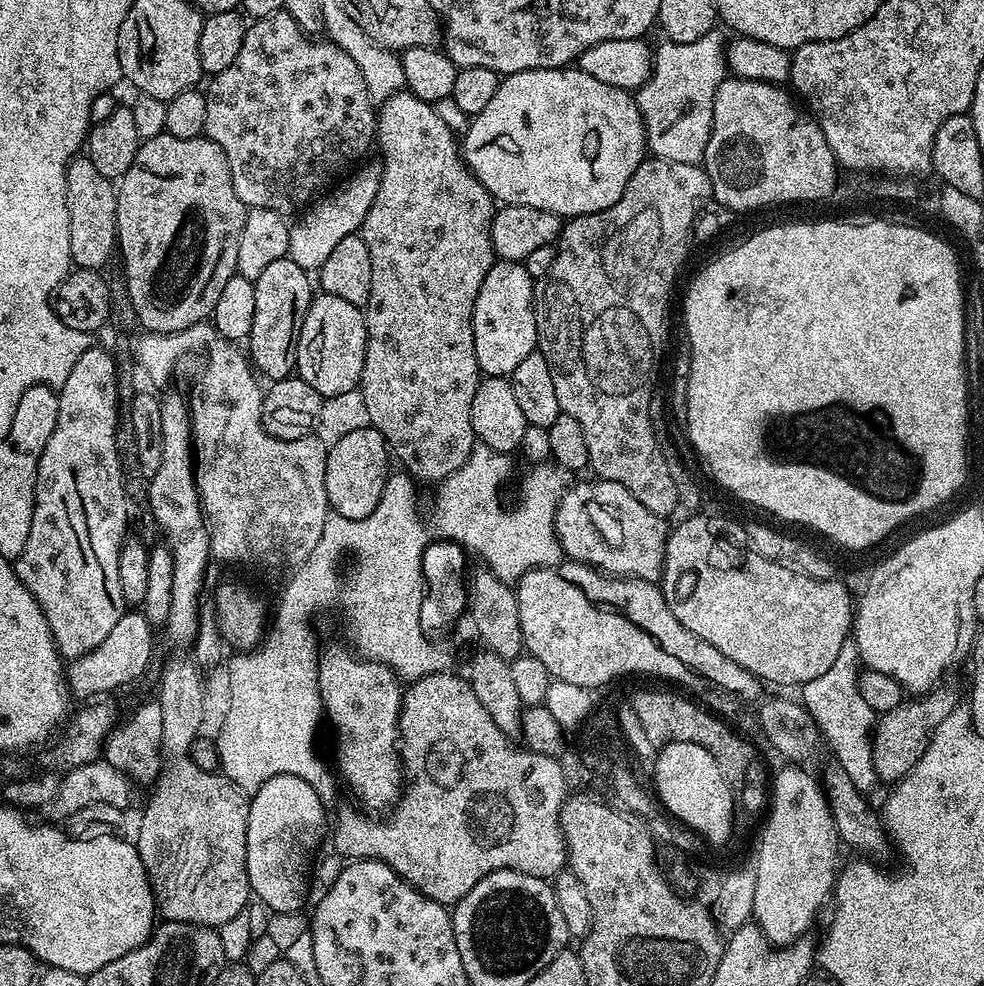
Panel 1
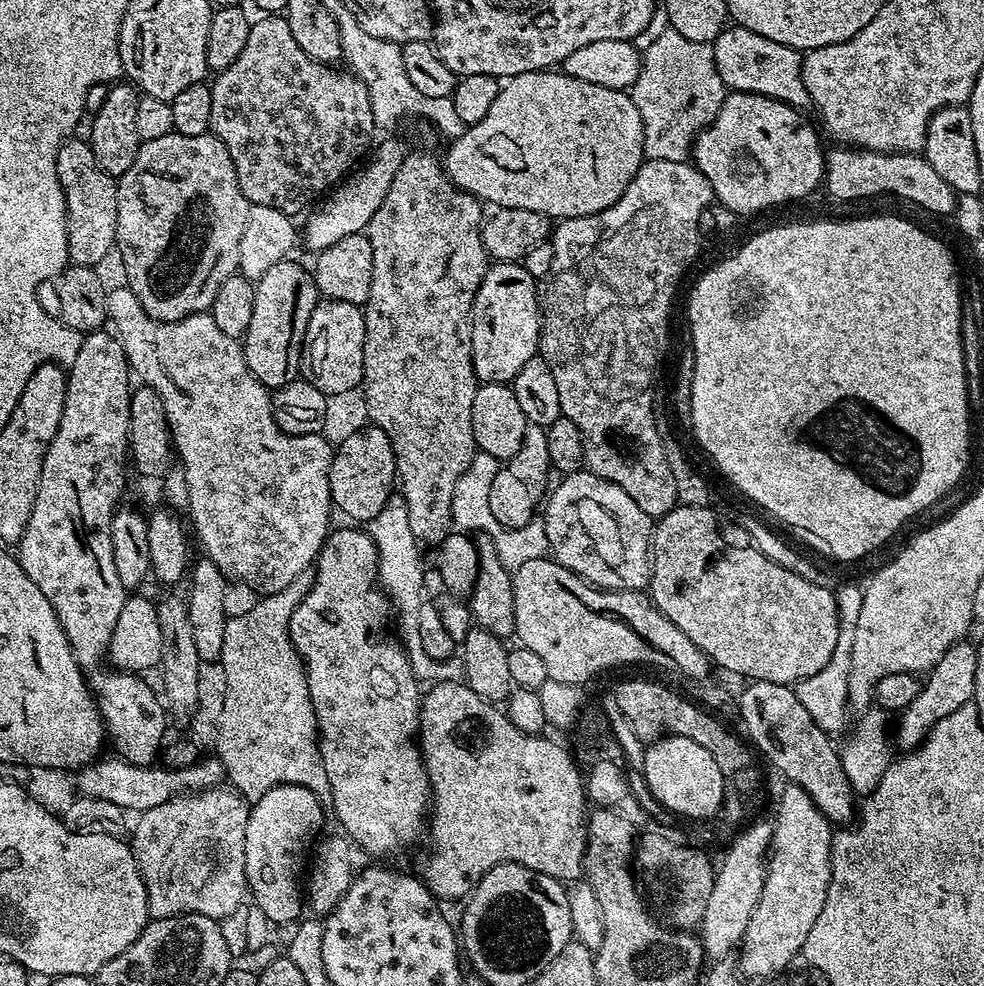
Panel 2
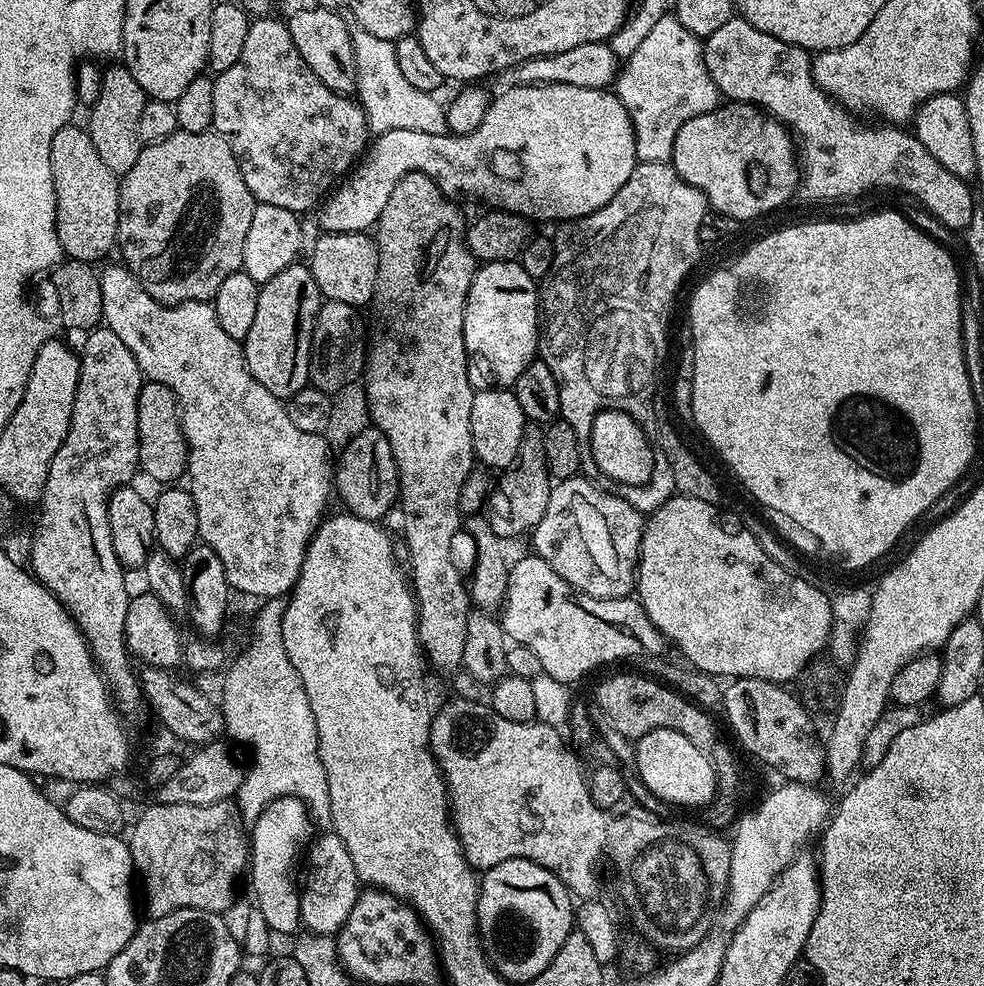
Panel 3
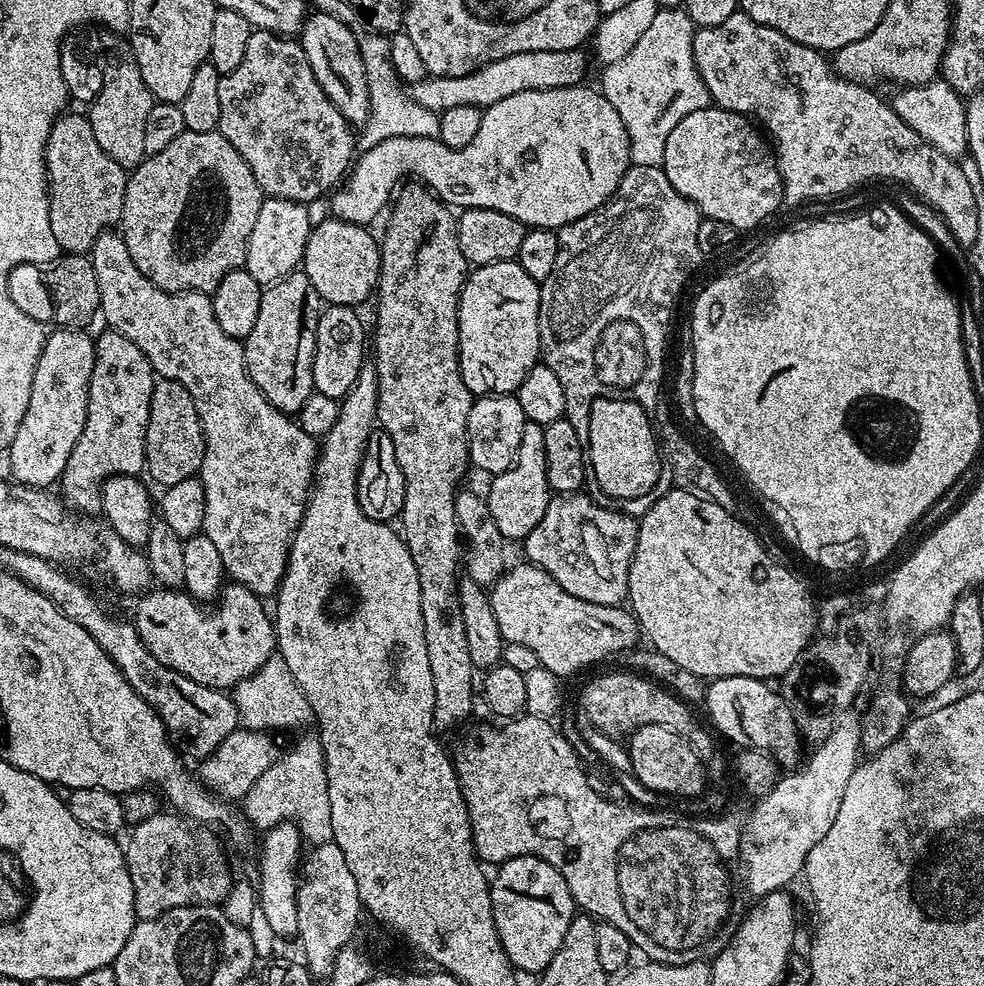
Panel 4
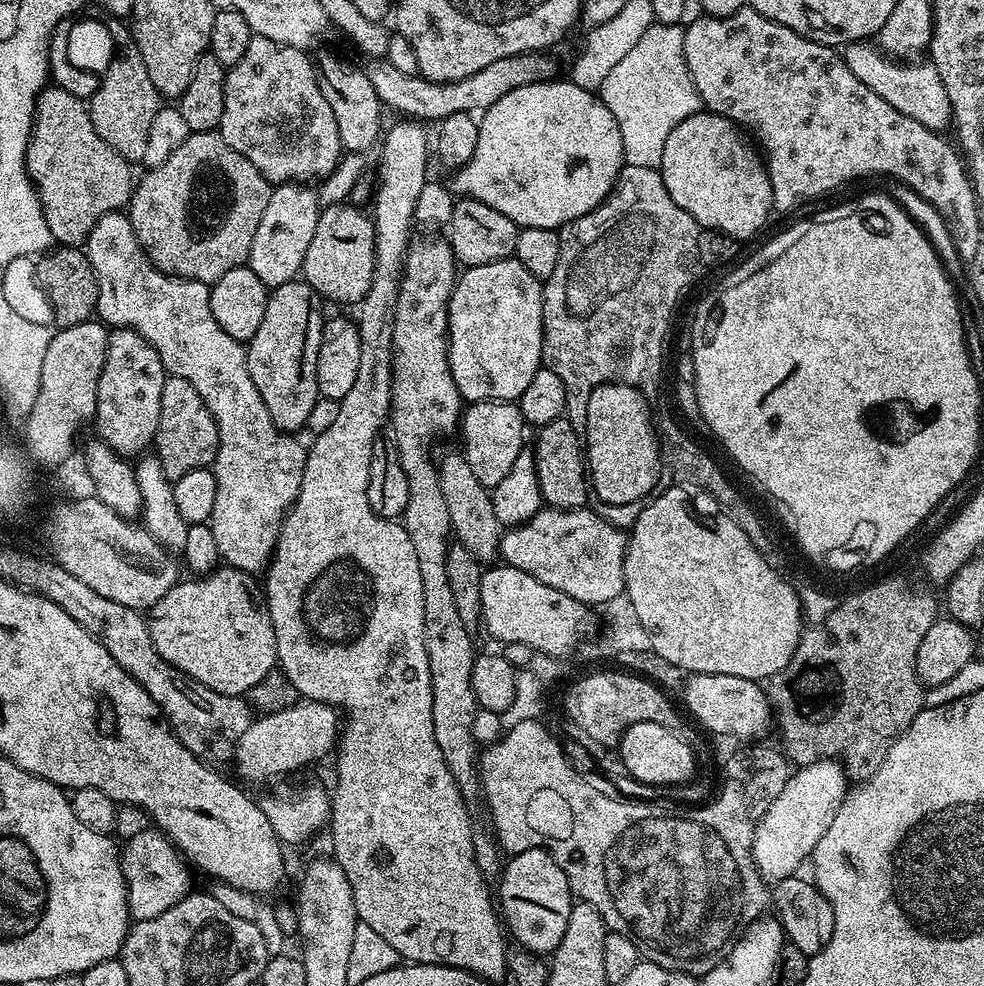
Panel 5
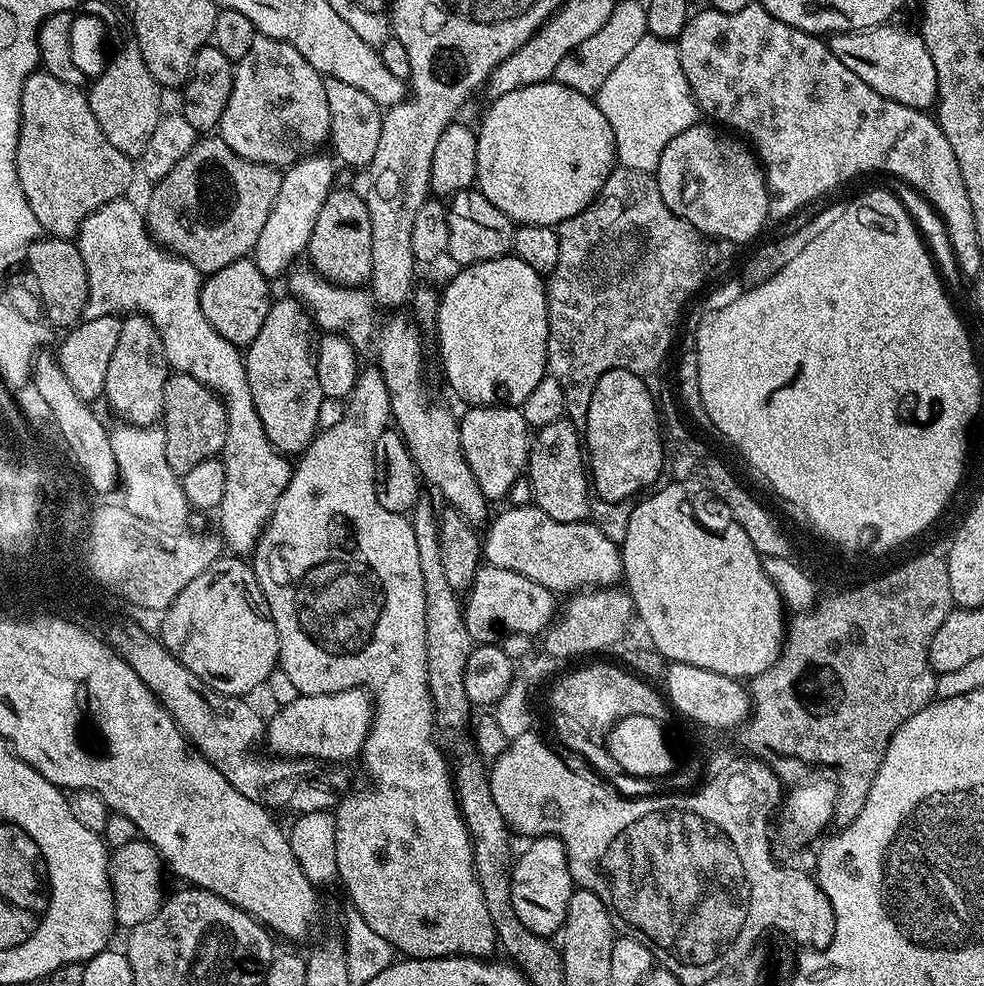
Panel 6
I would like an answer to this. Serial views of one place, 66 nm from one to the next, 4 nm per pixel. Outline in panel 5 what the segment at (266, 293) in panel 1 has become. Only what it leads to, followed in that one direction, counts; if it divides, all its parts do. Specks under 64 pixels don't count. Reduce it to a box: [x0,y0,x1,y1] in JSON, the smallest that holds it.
[247,278,326,434]

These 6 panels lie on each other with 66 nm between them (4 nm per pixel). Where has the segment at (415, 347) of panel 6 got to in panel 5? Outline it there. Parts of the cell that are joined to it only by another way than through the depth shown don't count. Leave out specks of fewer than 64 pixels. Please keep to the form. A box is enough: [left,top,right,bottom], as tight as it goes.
[438,451,502,566]

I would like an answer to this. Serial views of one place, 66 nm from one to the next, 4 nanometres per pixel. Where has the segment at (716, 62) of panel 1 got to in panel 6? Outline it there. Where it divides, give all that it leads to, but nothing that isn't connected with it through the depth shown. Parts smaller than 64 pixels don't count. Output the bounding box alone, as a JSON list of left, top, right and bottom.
[594,34,702,173]

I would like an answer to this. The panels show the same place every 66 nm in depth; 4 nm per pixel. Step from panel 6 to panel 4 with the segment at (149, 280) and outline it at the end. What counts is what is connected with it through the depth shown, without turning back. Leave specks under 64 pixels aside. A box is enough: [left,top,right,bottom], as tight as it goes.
[90,230,318,598]

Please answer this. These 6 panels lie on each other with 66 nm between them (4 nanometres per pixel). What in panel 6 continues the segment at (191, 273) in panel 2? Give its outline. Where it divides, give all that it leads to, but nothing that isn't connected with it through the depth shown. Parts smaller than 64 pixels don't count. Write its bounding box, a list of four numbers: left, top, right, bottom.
[146,135,281,273]

